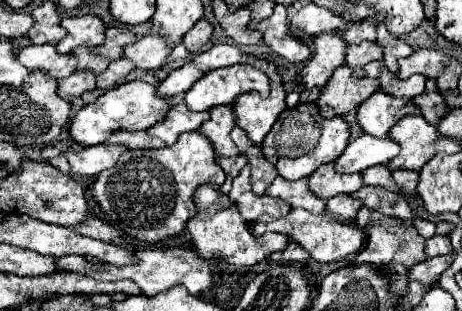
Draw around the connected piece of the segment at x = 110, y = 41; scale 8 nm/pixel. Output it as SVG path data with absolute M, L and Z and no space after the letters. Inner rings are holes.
M114 26L114 28L108 28L106 30L106 38L100 46L96 46L94 50L98 54L104 54L106 58L110 60L116 60L122 56L124 48L138 42L138 36L132 32L132 28L128 26Z

